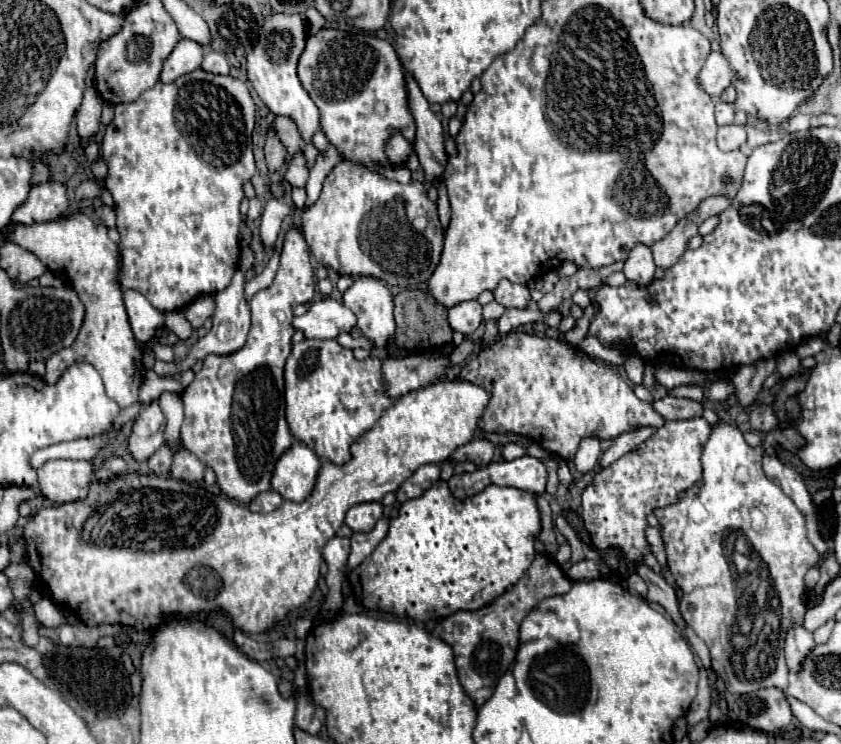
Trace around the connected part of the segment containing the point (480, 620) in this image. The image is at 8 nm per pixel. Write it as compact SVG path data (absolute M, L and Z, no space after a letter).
M535 553L535 559L529 571L501 597L477 611L457 611L449 617L443 617L431 631L433 637L449 643L455 653L455 665L459 683L463 685L469 699L475 707L481 707L495 689L499 677L513 665L515 653L519 647L519 625L523 617L545 597L563 595L573 587L563 573L563 569L547 553Z

